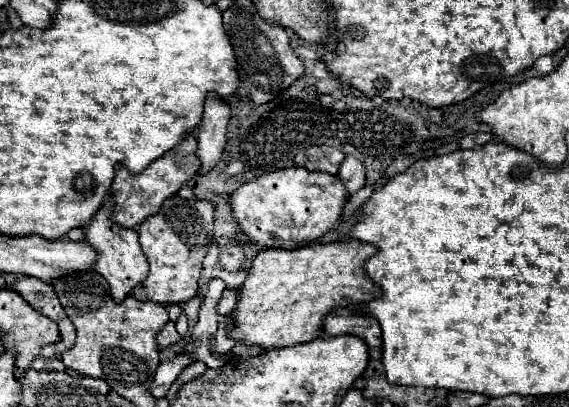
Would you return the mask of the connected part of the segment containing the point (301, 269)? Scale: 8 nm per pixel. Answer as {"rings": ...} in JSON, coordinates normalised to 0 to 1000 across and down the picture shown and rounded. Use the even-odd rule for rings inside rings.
{"rings":[[[629,587],[576,602],[545,597],[513,617],[457,617],[422,710],[404,828],[425,848],[453,848],[460,857],[513,853],[552,838],[566,818],[569,779],[587,754],[647,744],[671,725],[671,710],[640,666],[640,641],[661,617],[661,602]]]}

